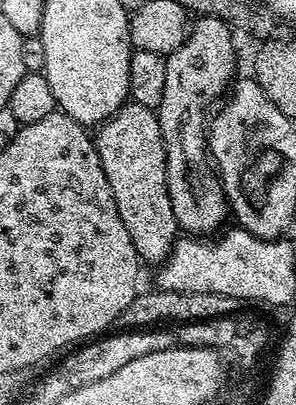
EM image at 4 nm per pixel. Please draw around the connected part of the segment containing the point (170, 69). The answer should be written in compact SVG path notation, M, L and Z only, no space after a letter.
M216 16L199 17L189 27L182 46L166 57L166 87L158 109L166 150L166 186L170 190L170 206L174 206L176 227L201 238L219 233L225 227L224 219L230 216L228 195L208 155L204 111L211 109L229 91L237 75L236 44L232 35L233 29L225 20Z

